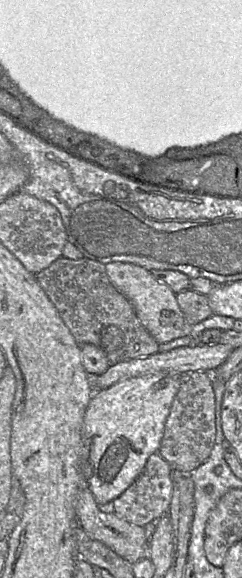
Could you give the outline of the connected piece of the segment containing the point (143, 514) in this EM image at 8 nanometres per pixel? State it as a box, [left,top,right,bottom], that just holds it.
[113,453,173,526]

